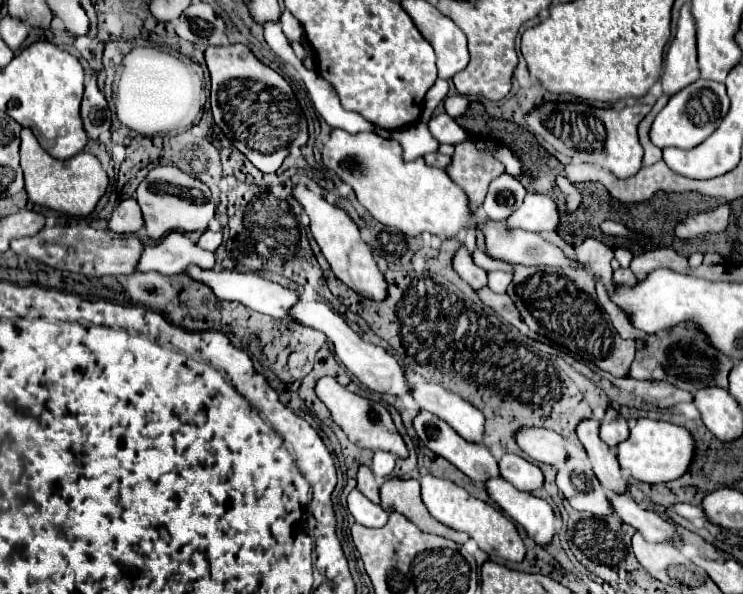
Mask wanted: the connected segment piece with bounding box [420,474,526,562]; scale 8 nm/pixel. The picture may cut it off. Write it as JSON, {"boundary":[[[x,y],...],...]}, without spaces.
{"boundary":[[[428,474],[428,476],[420,478],[420,484],[422,484],[422,500],[424,500],[428,512],[436,520],[440,520],[442,524],[446,524],[454,530],[468,532],[470,538],[474,538],[476,544],[490,556],[498,556],[498,558],[504,558],[510,562],[522,562],[524,560],[524,556],[526,556],[524,542],[522,542],[516,526],[500,510],[496,510],[494,506],[470,496],[464,488],[456,486],[450,480],[442,480],[442,478]]]}

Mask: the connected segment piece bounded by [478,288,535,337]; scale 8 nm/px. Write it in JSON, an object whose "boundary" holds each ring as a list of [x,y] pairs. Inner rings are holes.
{"boundary":[[[482,288],[482,290],[478,290],[478,294],[480,294],[480,300],[482,300],[484,304],[492,306],[492,310],[494,310],[502,320],[514,324],[522,334],[526,334],[526,336],[529,337],[534,336],[535,333],[531,332],[528,326],[524,326],[524,320],[520,318],[518,308],[516,308],[516,304],[512,302],[512,298],[510,298],[508,294],[496,294],[496,292],[492,292],[490,288]]]}

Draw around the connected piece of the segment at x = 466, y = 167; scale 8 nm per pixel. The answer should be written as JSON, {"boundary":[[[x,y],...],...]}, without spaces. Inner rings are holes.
{"boundary":[[[466,140],[456,144],[456,152],[446,166],[446,172],[466,190],[468,198],[472,198],[472,206],[482,206],[488,184],[504,172],[504,164],[486,150],[478,150],[476,142]]]}

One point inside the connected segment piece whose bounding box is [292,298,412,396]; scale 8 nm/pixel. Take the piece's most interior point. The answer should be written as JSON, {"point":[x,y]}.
{"point":[372,365]}

